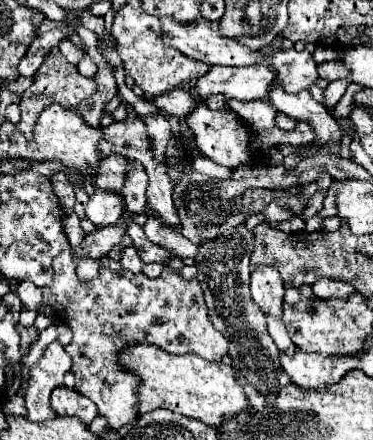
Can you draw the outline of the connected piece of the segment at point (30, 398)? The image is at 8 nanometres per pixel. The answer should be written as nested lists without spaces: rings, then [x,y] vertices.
[[[54,341],[46,348],[39,361],[30,368],[30,382],[24,396],[28,420],[44,422],[56,416],[50,406],[50,392],[62,384],[62,378],[70,370],[70,366],[70,356],[64,352],[58,341]]]

